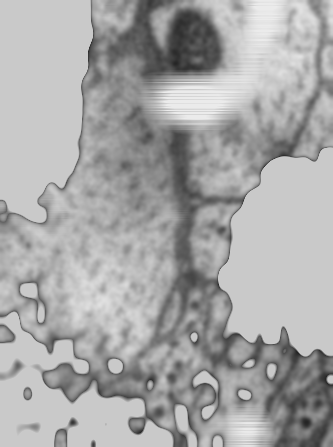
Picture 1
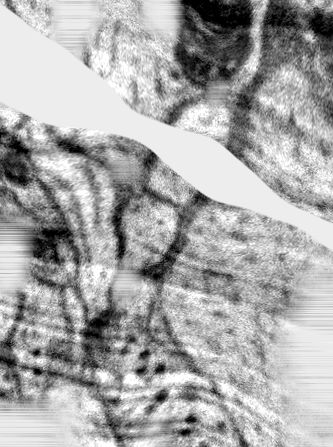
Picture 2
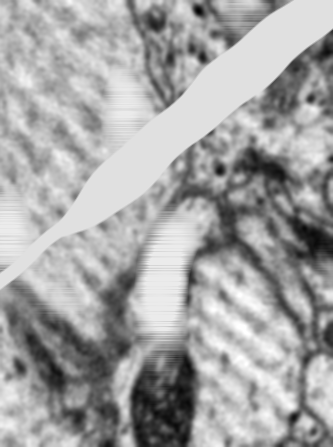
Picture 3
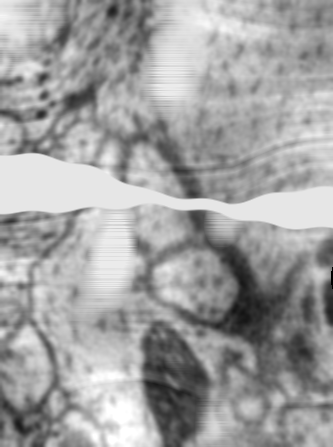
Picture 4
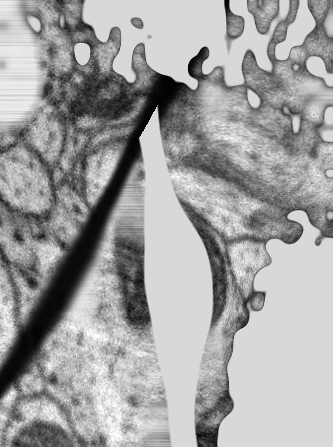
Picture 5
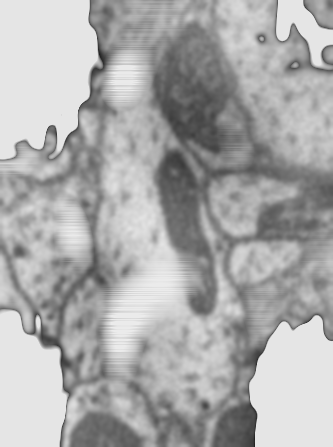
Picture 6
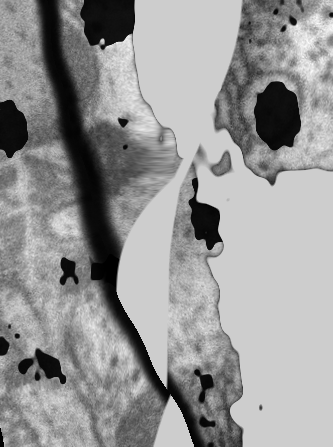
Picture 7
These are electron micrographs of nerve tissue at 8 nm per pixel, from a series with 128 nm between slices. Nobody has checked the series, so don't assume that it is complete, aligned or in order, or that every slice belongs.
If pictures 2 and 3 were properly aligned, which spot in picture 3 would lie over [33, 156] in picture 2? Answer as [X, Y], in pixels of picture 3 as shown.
[318, 332]

